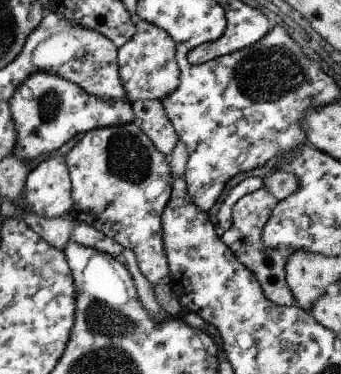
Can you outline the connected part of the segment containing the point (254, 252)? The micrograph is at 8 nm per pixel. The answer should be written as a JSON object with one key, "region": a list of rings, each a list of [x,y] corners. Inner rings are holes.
{"region":[[[266,187],[246,194],[233,207],[233,225],[224,232],[221,240],[257,276],[266,299],[279,306],[291,306],[295,301],[286,281],[286,256],[278,249],[270,249],[262,243],[262,230],[271,216],[272,210],[278,207],[278,203],[279,200]]]}

